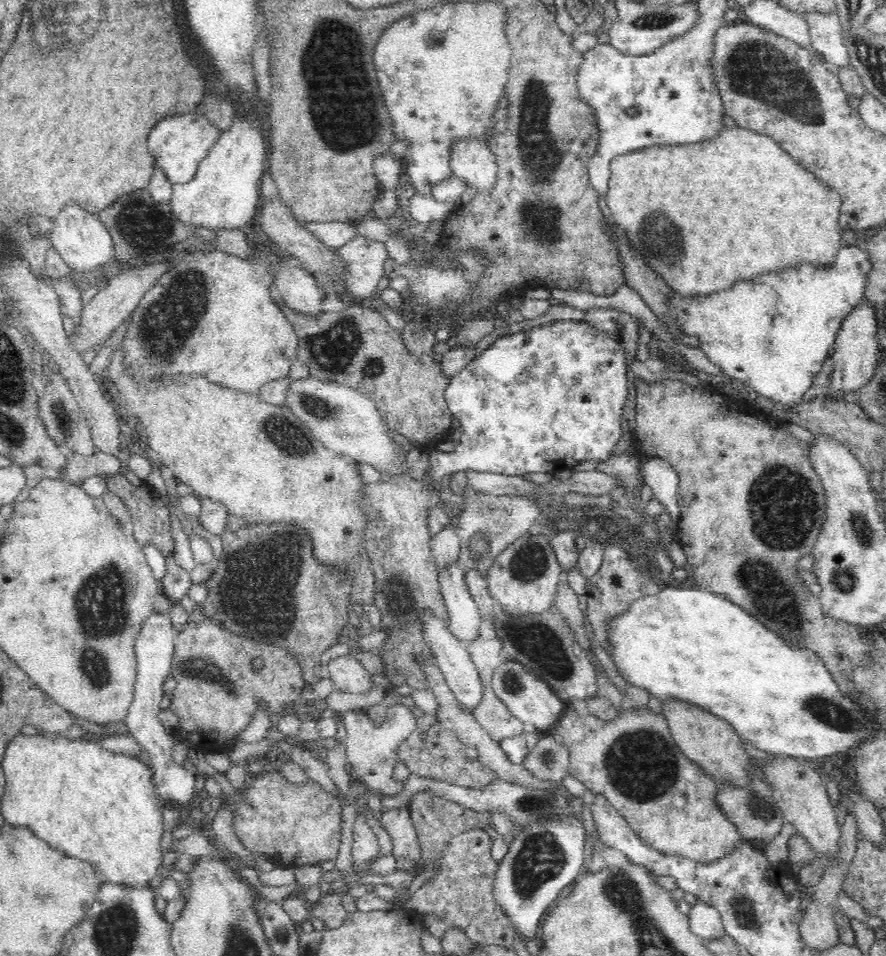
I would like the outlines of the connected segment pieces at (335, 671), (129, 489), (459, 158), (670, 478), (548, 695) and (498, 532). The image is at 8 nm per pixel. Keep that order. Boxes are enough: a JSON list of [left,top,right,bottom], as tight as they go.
[[324,653,378,693],[107,471,176,560],[453,141,498,194],[643,457,679,522],[491,660,567,733],[454,487,541,578]]

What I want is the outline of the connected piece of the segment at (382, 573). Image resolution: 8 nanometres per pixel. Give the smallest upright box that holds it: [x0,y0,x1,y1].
[357,471,448,690]

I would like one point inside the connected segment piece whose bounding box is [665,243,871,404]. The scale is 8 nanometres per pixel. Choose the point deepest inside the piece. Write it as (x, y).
(774, 331)

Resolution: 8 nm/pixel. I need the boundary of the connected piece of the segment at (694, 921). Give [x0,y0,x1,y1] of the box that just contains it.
[688,901,725,939]

